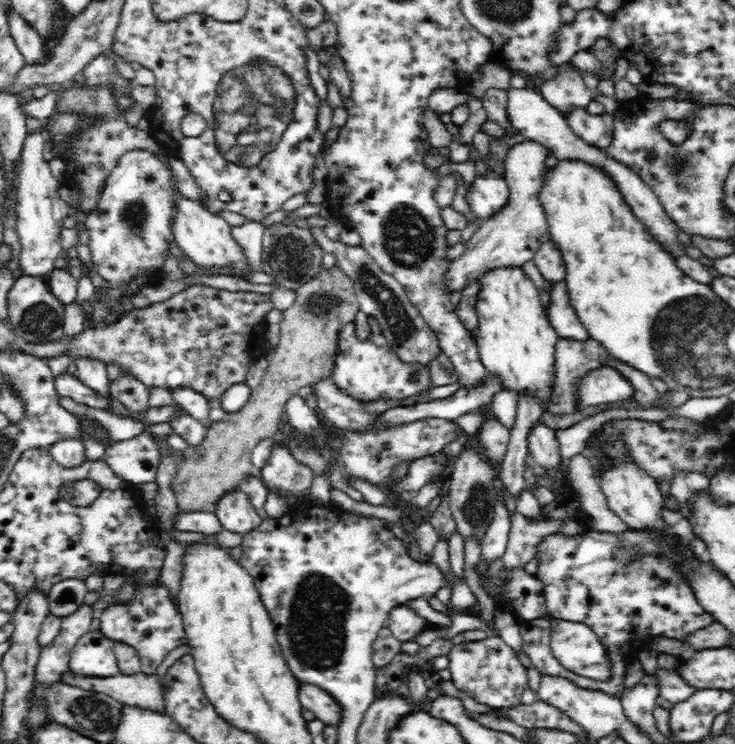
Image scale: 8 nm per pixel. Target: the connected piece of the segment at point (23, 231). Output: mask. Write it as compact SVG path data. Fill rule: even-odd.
M43 130L27 133L21 151L22 168L18 172L19 188L16 204L16 232L20 239L21 252L18 273L33 277L47 277L55 269L54 260L64 255L60 245L62 220L72 209L58 193L59 183L52 175L46 159L46 134Z

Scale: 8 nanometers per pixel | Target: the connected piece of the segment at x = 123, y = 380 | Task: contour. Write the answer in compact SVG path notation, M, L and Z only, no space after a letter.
M122 371L122 376L118 380L110 381L110 397L118 401L126 408L130 408L134 415L148 409L149 387L144 386L132 374Z

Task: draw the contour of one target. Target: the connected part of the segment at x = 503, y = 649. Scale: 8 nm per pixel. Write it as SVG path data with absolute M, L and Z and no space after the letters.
M498 637L486 638L465 645L456 644L447 654L451 680L460 692L468 694L480 704L492 709L518 706L522 692L529 688L526 667L517 657L517 653Z

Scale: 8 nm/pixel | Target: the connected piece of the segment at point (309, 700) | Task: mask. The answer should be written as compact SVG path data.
M300 682L298 698L303 708L313 712L316 719L322 720L325 725L337 728L340 708L325 690L313 684Z

